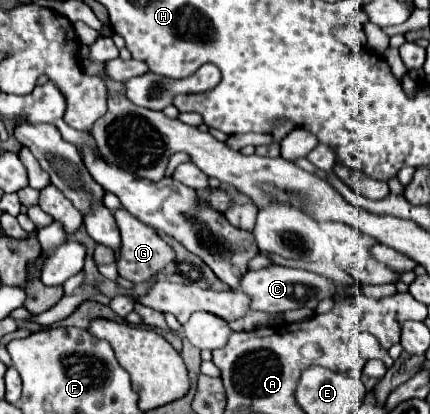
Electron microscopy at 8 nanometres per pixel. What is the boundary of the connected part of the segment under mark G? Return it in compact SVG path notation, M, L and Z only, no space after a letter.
M122 208L114 212L114 218L116 218L116 224L118 224L118 230L120 230L120 238L122 238L122 244L120 244L120 250L118 250L118 258L116 258L116 264L118 264L118 274L130 282L144 282L148 280L152 274L160 272L168 262L174 260L174 252L172 248L156 234L154 228L142 224L140 220L136 220L134 216L130 216L128 212L124 212Z

